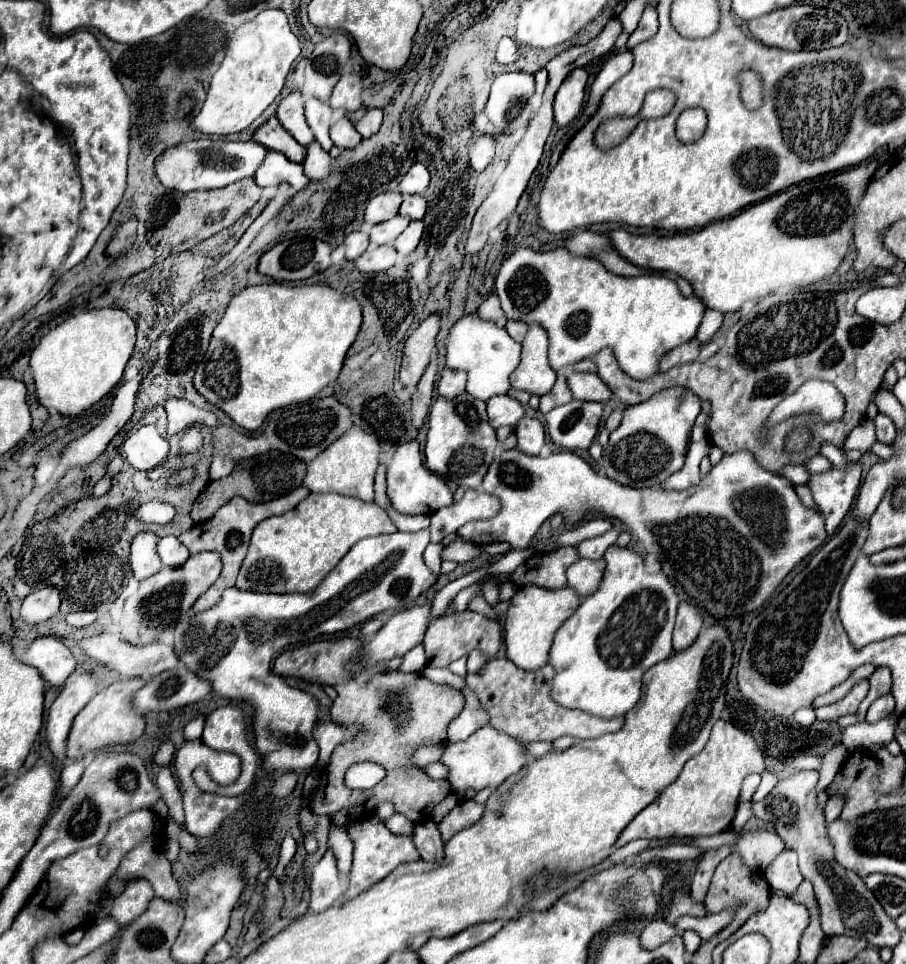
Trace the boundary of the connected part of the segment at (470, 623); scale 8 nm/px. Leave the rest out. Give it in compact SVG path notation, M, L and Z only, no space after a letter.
M465 610L465 612L447 612L443 616L439 616L427 630L423 646L427 652L427 660L429 666L437 666L437 668L445 668L449 666L453 660L467 656L473 648L483 650L489 658L501 648L501 636L503 636L503 628L499 622L485 618L483 614Z

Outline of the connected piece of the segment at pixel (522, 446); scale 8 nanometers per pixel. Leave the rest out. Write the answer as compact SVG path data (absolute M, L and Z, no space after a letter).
M525 416L517 424L517 438L519 438L517 450L529 456L537 456L545 444L545 428L539 420Z

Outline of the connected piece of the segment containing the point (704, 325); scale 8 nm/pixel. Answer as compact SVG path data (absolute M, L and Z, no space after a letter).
M707 310L695 338L697 338L699 342L709 342L711 336L719 330L721 322L723 322L723 312L719 312L719 310Z

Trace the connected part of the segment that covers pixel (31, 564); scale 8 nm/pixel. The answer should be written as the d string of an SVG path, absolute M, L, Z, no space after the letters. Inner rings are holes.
M207 450L197 452L195 476L191 482L179 486L169 486L167 478L149 480L147 472L135 470L125 464L125 468L113 476L111 492L103 498L81 498L75 504L69 504L65 510L55 516L29 528L23 548L19 552L17 576L15 576L15 594L25 598L31 592L37 592L45 586L55 586L61 592L61 610L93 610L99 602L111 600L123 586L125 572L129 566L129 546L135 534L155 532L157 536L179 536L193 528L191 506L209 484L209 454ZM153 498L171 502L177 508L175 518L169 524L145 524L135 518L135 510Z

